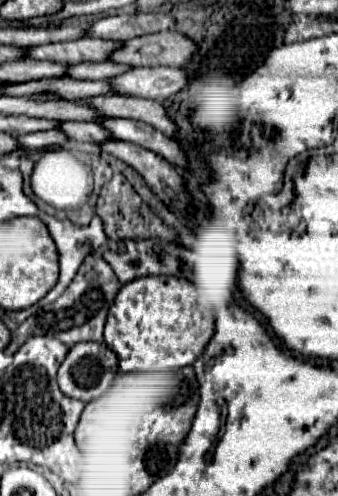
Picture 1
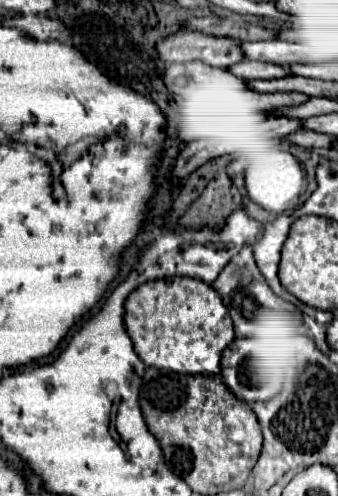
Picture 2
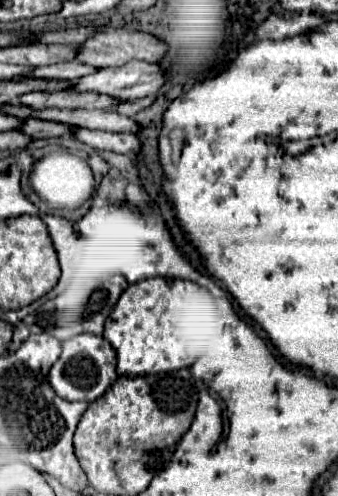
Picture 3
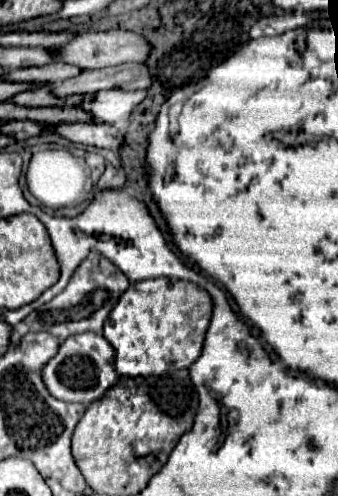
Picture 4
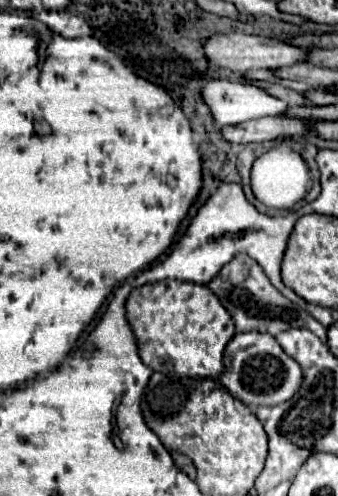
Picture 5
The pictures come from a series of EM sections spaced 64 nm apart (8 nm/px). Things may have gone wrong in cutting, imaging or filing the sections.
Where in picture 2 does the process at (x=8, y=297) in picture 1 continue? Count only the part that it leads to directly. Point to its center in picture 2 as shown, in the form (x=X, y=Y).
(x=323, y=264)

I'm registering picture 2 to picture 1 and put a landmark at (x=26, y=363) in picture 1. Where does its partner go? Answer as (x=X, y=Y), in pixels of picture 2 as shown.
(x=311, y=363)

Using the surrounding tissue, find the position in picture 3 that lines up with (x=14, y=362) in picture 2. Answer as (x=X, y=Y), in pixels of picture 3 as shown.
(x=323, y=362)

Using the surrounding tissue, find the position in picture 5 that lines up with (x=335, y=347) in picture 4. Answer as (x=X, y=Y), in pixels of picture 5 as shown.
(x=2, y=347)

